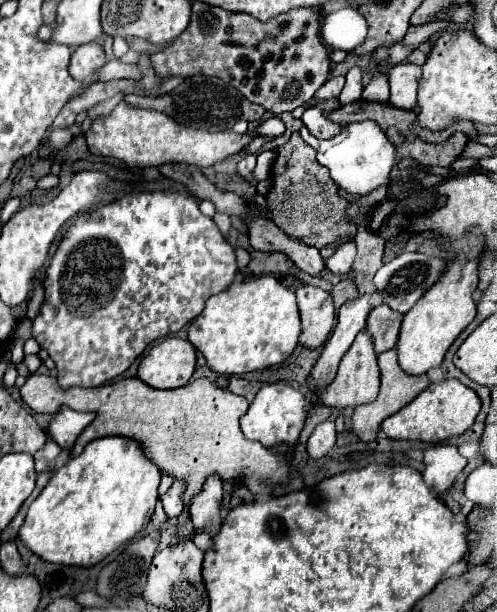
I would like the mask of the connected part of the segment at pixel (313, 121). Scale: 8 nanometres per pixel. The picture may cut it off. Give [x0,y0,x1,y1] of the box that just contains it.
[302,108,342,138]

